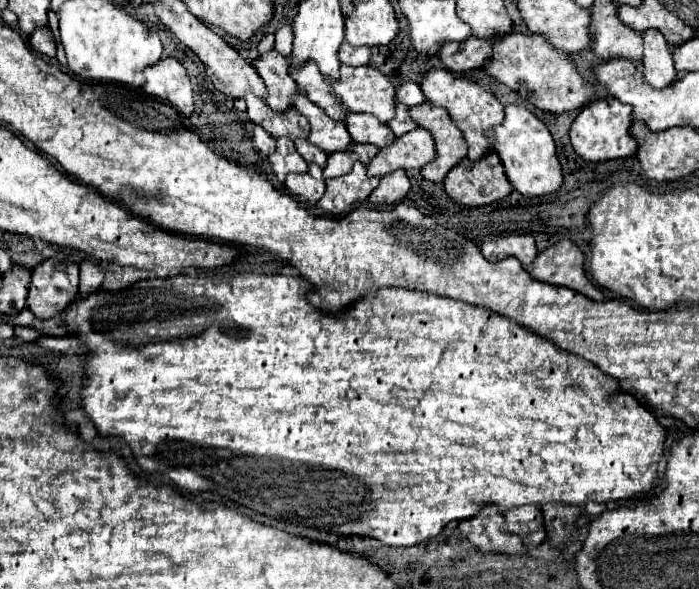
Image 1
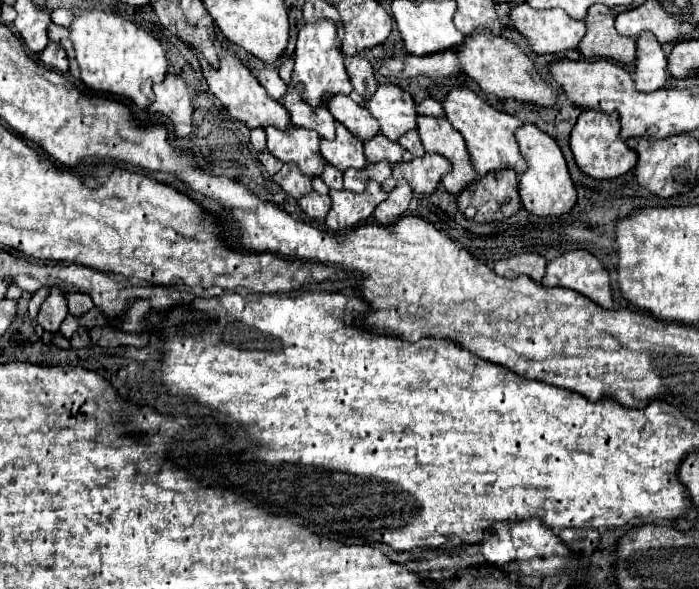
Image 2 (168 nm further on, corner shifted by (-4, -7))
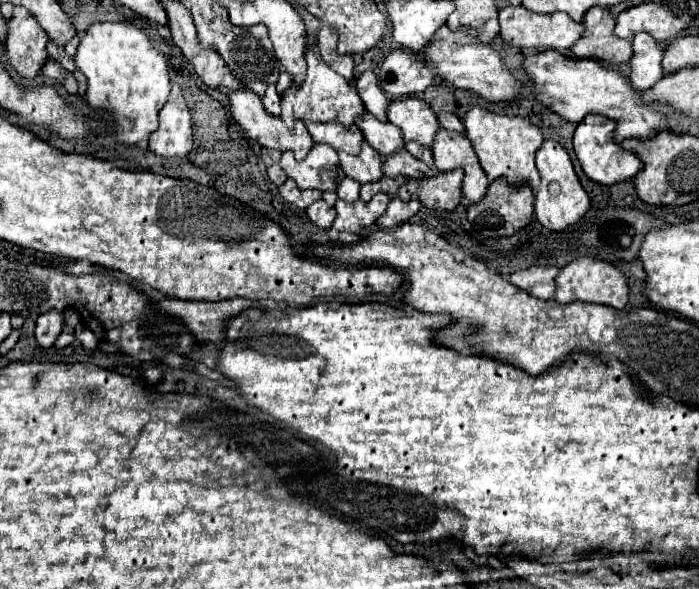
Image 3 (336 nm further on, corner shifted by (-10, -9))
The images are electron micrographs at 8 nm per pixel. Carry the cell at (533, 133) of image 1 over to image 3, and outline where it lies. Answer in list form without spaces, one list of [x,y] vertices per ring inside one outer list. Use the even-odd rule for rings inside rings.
[[[544,140],[540,150],[536,152],[536,166],[542,178],[540,188],[534,194],[536,196],[536,202],[534,202],[536,220],[548,230],[564,230],[566,226],[576,224],[588,212],[590,198],[574,172],[568,152],[556,140]]]

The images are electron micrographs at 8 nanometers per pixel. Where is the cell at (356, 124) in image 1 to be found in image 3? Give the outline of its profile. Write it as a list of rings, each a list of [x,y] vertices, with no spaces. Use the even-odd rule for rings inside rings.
[[[398,150],[396,154],[390,154],[388,158],[384,158],[382,162],[382,172],[384,176],[408,176],[408,178],[422,178],[422,176],[430,176],[432,170],[418,158],[414,158],[408,150]]]

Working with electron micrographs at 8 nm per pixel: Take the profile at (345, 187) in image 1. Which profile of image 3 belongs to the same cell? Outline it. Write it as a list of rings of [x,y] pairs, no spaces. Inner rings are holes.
[[[376,194],[370,202],[362,202],[362,200],[356,200],[356,202],[344,202],[344,200],[338,200],[336,202],[336,220],[330,228],[330,238],[332,240],[338,240],[338,236],[334,236],[336,232],[354,232],[354,234],[360,234],[366,226],[372,226],[378,216],[384,214],[386,206],[390,202],[390,196],[388,194]]]

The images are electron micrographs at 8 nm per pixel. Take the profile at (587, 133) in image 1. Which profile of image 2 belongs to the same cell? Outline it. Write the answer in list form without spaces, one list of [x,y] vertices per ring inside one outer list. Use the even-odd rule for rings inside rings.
[[[584,110],[570,134],[570,148],[574,152],[574,160],[578,168],[596,180],[612,180],[636,166],[636,152],[630,150],[624,140],[620,140],[620,120],[618,112],[604,114],[598,110]]]

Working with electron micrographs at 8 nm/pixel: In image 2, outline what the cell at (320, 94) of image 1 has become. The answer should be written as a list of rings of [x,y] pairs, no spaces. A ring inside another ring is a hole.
[[[330,96],[326,98],[326,106],[340,124],[344,124],[352,134],[362,140],[370,140],[380,132],[374,116],[370,116],[370,112],[366,112],[366,108],[362,108],[362,104],[354,102],[350,96]]]

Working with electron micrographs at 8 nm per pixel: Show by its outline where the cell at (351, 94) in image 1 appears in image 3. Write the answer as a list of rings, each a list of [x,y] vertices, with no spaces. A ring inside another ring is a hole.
[[[414,96],[396,98],[388,106],[388,122],[398,126],[404,134],[404,142],[416,140],[424,146],[432,146],[438,130],[438,118],[432,108]]]

